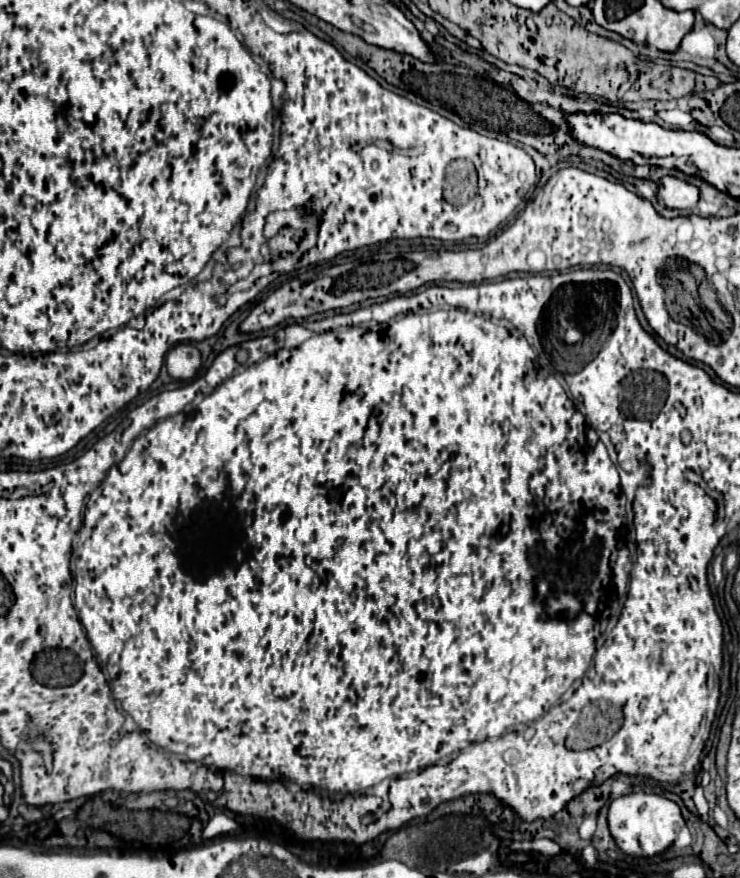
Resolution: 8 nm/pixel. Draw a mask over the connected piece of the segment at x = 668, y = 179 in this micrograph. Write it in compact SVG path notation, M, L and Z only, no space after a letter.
M664 176L660 180L658 192L668 208L678 208L678 210L684 210L684 208L692 210L700 200L700 190L690 182L678 180L676 176Z

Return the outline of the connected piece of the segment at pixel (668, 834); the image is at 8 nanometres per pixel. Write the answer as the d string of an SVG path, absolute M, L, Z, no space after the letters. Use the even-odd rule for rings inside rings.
M634 792L620 796L610 802L608 808L608 828L612 838L616 840L618 848L630 856L654 856L666 850L674 840L680 828L684 826L684 818L680 814L680 808L656 794L646 794L646 792Z

